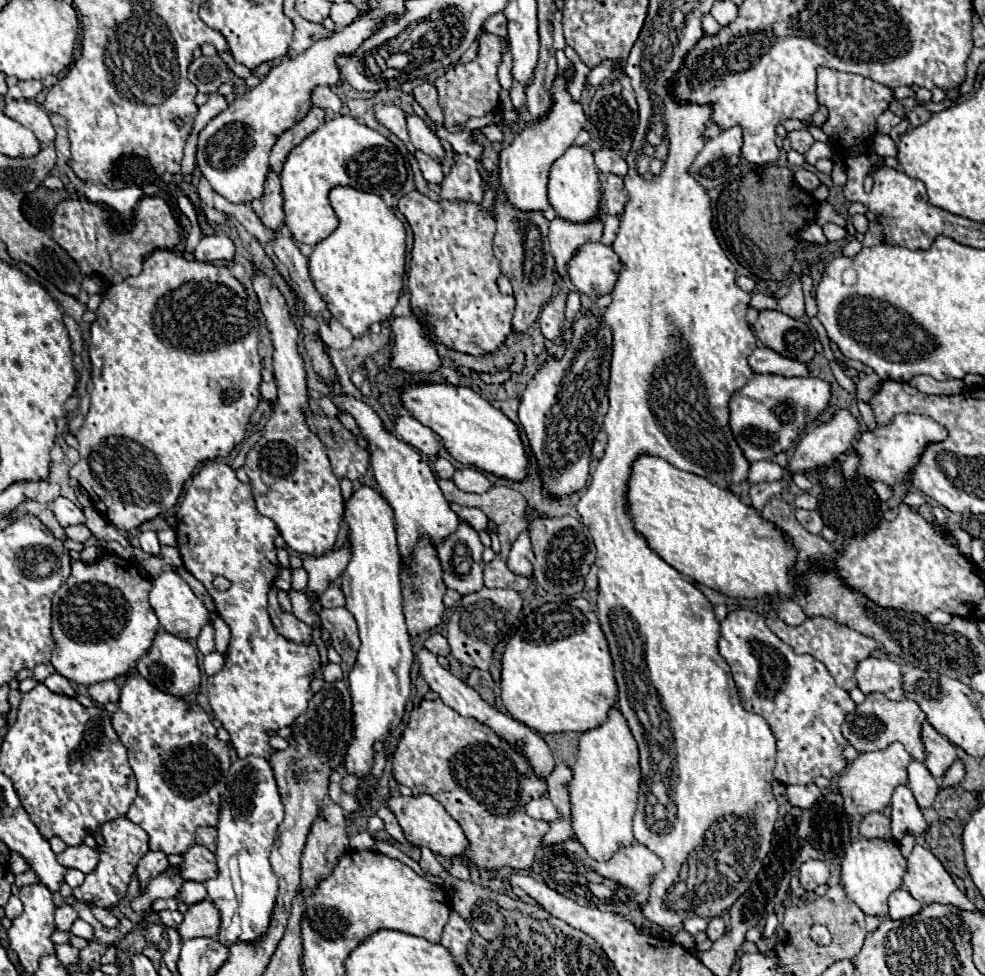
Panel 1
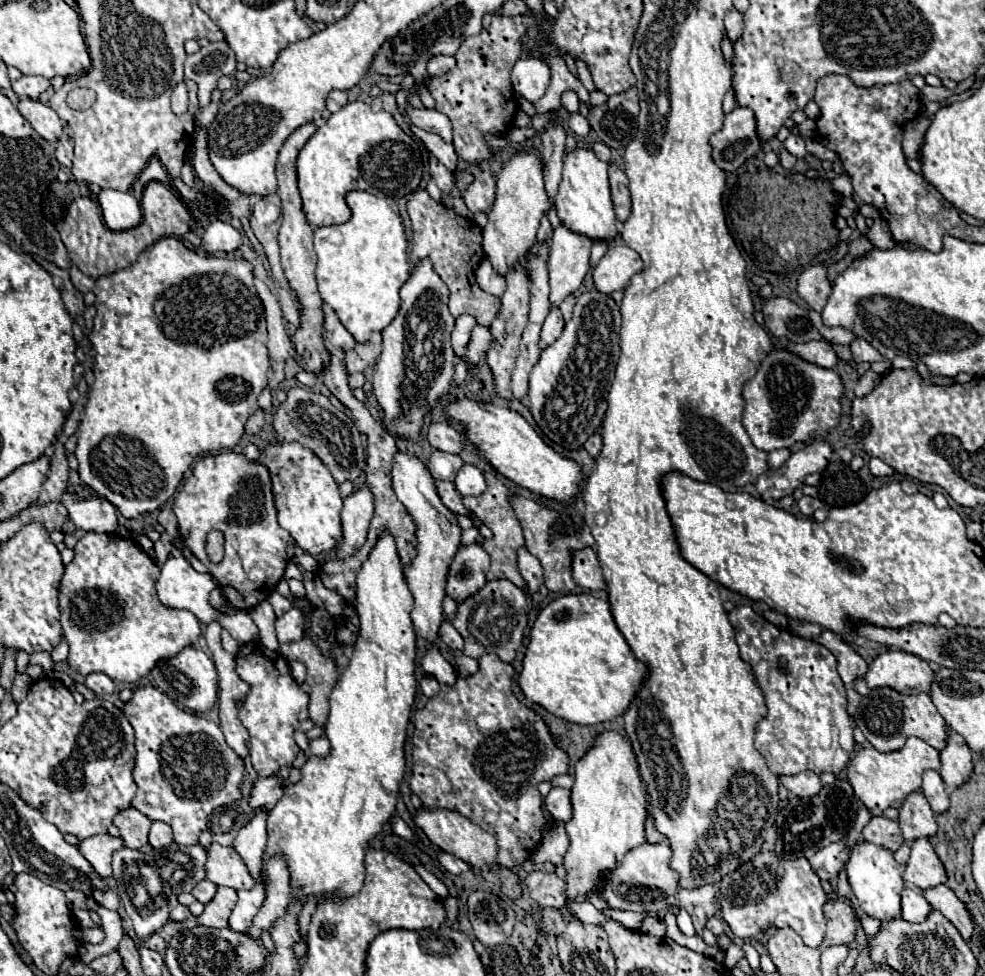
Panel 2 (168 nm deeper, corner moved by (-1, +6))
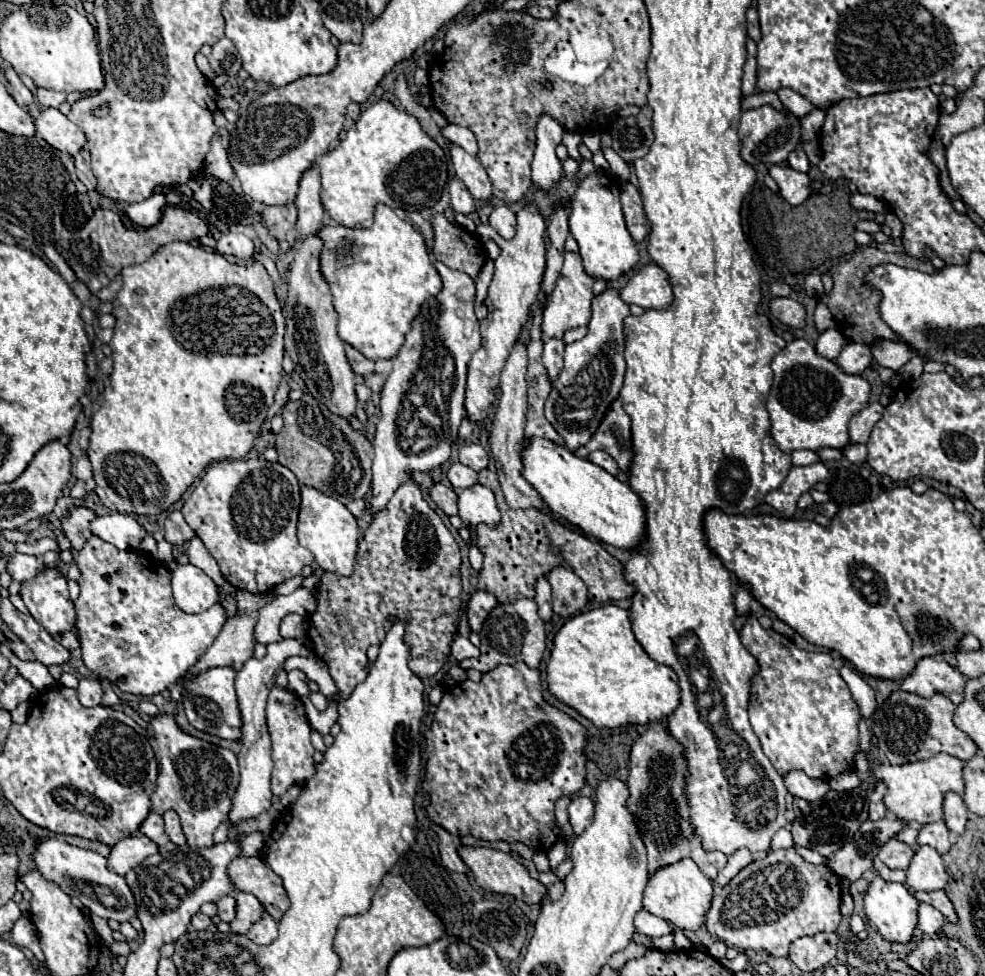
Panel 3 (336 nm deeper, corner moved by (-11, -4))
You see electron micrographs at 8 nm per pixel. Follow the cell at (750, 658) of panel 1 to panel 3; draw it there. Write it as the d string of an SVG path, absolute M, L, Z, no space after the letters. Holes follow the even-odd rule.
M747 617L741 631L741 641L759 663L755 677L751 679L749 719L761 741L763 753L769 757L779 775L785 775L791 769L801 769L813 779L829 779L851 771L855 765L855 751L859 747L857 723L861 719L861 709L839 675L843 659L833 659L829 653L803 651L795 647L791 639L775 633L773 629L763 629L755 617Z

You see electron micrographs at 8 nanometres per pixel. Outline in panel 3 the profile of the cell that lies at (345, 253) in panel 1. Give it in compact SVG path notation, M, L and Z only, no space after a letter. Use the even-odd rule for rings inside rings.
M379 205L373 227L357 229L355 233L333 233L333 225L325 225L319 231L319 239L323 241L319 257L321 277L329 283L333 295L333 307L339 315L341 341L349 343L371 361L393 359L399 353L399 347L403 345L405 335L411 329L411 321L417 317L423 301L437 295L443 287L441 277L429 259L425 237L409 221L399 219L391 207Z

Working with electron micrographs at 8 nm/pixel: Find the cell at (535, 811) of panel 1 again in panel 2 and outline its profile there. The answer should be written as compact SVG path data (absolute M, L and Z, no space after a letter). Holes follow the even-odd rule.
M553 787L545 797L545 809L553 815L557 821L569 821L569 791L561 787Z

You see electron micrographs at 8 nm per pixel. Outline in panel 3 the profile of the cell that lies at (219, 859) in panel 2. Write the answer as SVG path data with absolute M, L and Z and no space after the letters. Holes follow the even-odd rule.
M239 857L229 867L231 881L239 891L253 893L269 911L269 915L279 921L289 907L289 897L283 887L281 877L259 857Z

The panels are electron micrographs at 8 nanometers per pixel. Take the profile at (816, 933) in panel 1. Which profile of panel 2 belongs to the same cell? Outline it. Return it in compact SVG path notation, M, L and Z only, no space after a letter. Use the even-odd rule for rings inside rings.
M773 851L759 853L753 861L749 861L749 865L741 865L741 869L723 877L717 899L723 907L723 919L741 939L749 939L769 925L789 925L801 935L805 945L819 947L823 943L825 917L821 907L825 903L825 891L807 859L777 861Z

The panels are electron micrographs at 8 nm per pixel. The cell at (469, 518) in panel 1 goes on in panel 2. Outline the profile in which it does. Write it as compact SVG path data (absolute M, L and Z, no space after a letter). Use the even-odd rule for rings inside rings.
M435 481L435 485L437 485L437 493L439 493L439 497L441 497L441 501L443 501L443 505L447 509L451 509L457 515L471 517L471 511L463 505L461 495L457 493L457 489L455 489L453 483L449 483L449 481Z

